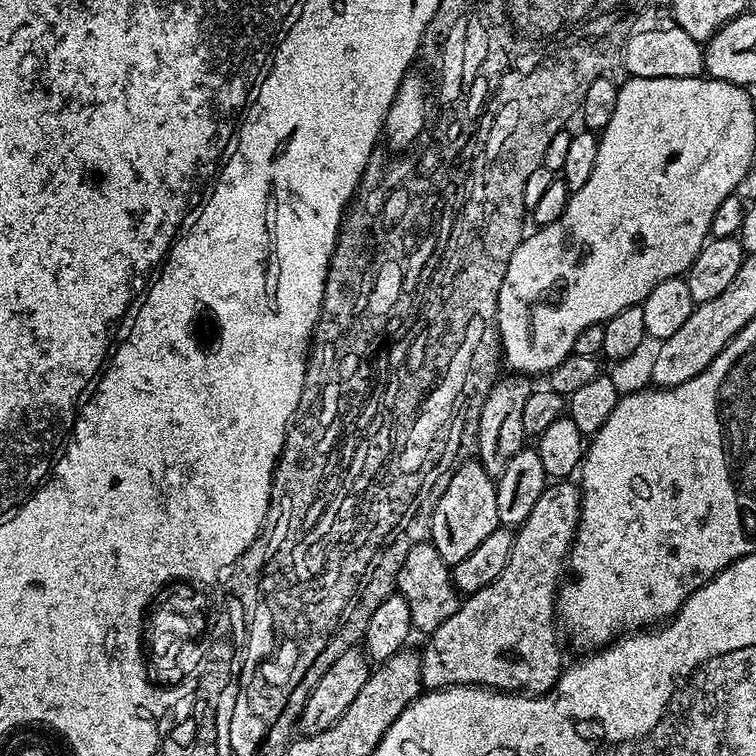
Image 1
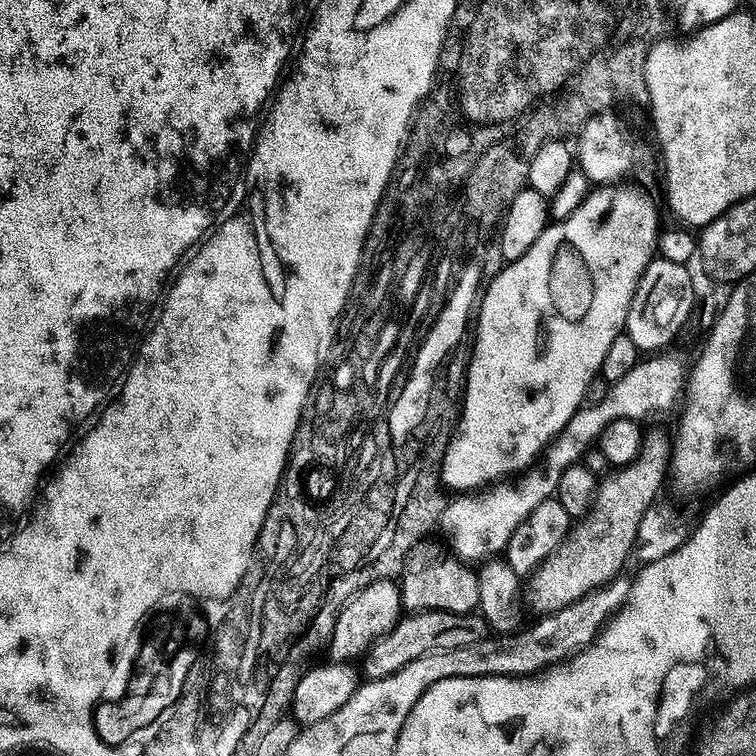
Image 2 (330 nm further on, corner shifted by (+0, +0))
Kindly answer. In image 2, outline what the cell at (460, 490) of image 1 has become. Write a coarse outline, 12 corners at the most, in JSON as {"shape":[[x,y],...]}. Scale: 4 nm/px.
{"shape":[[421,539],[399,577],[409,613],[476,612],[478,576]]}

